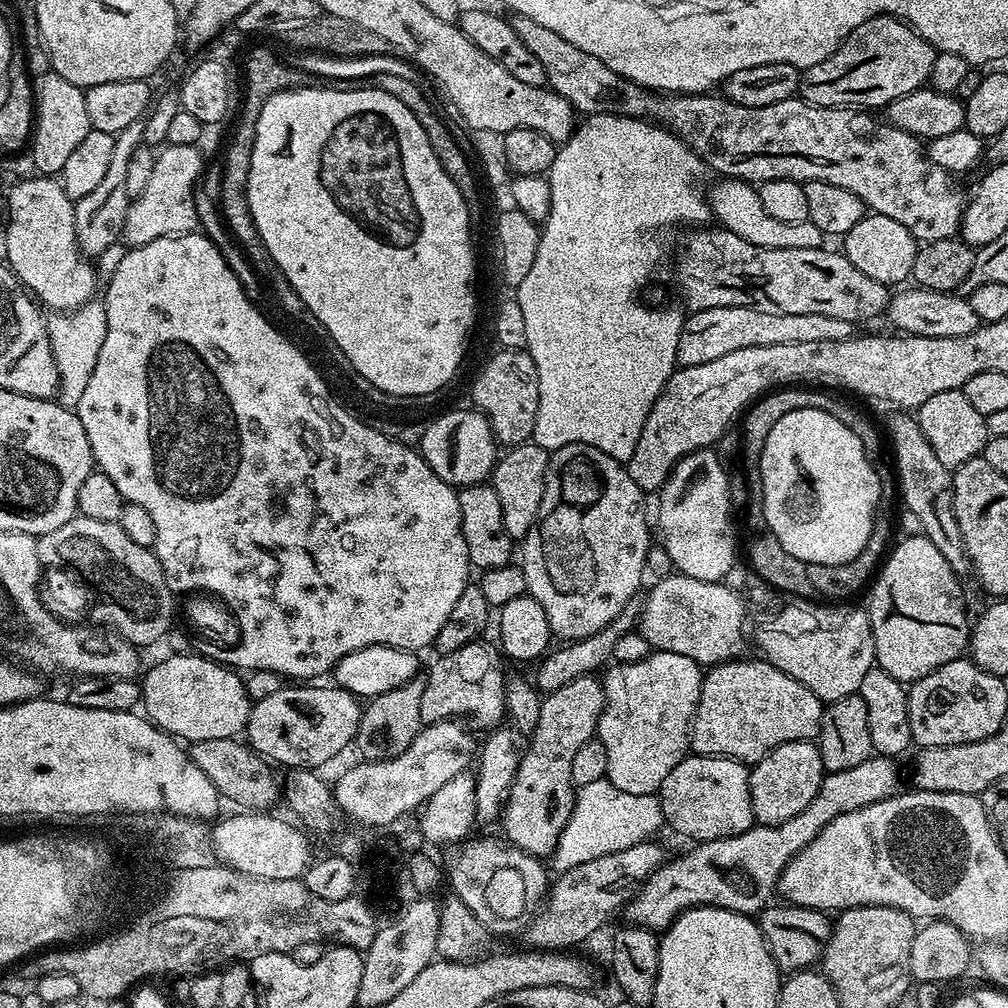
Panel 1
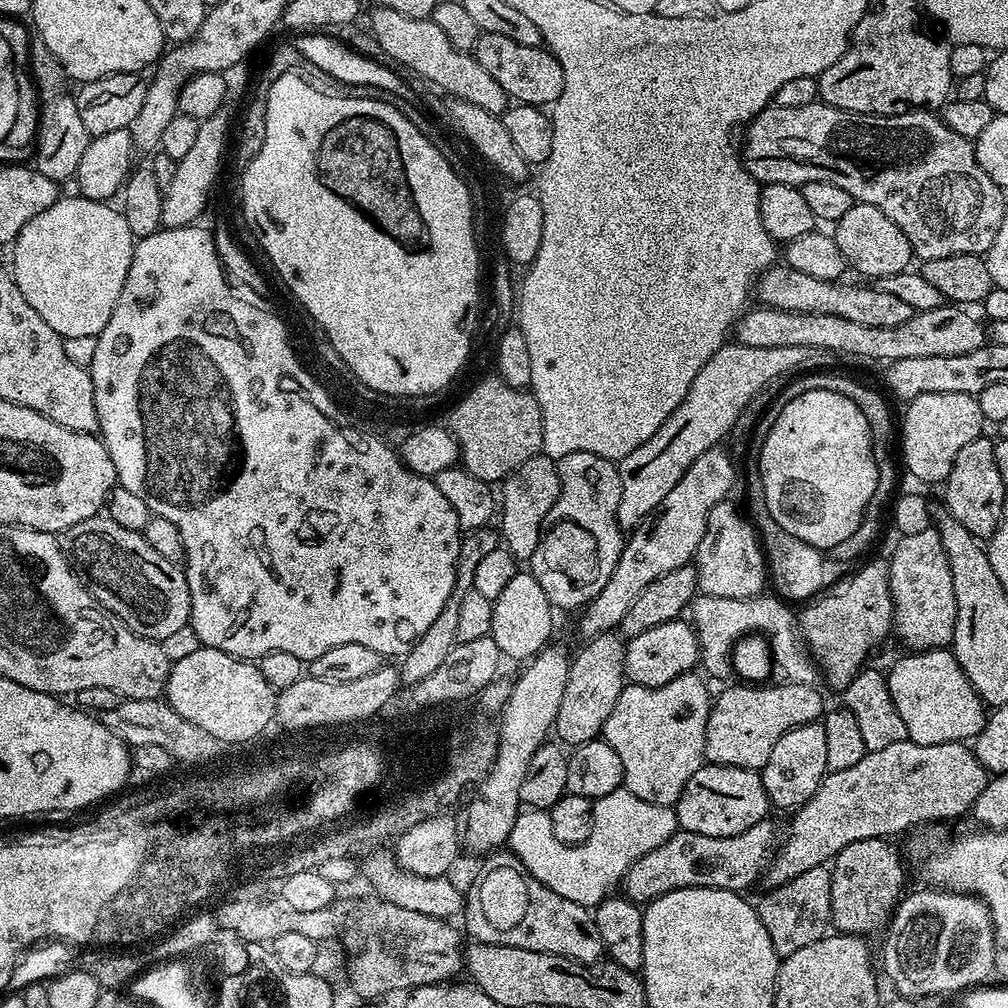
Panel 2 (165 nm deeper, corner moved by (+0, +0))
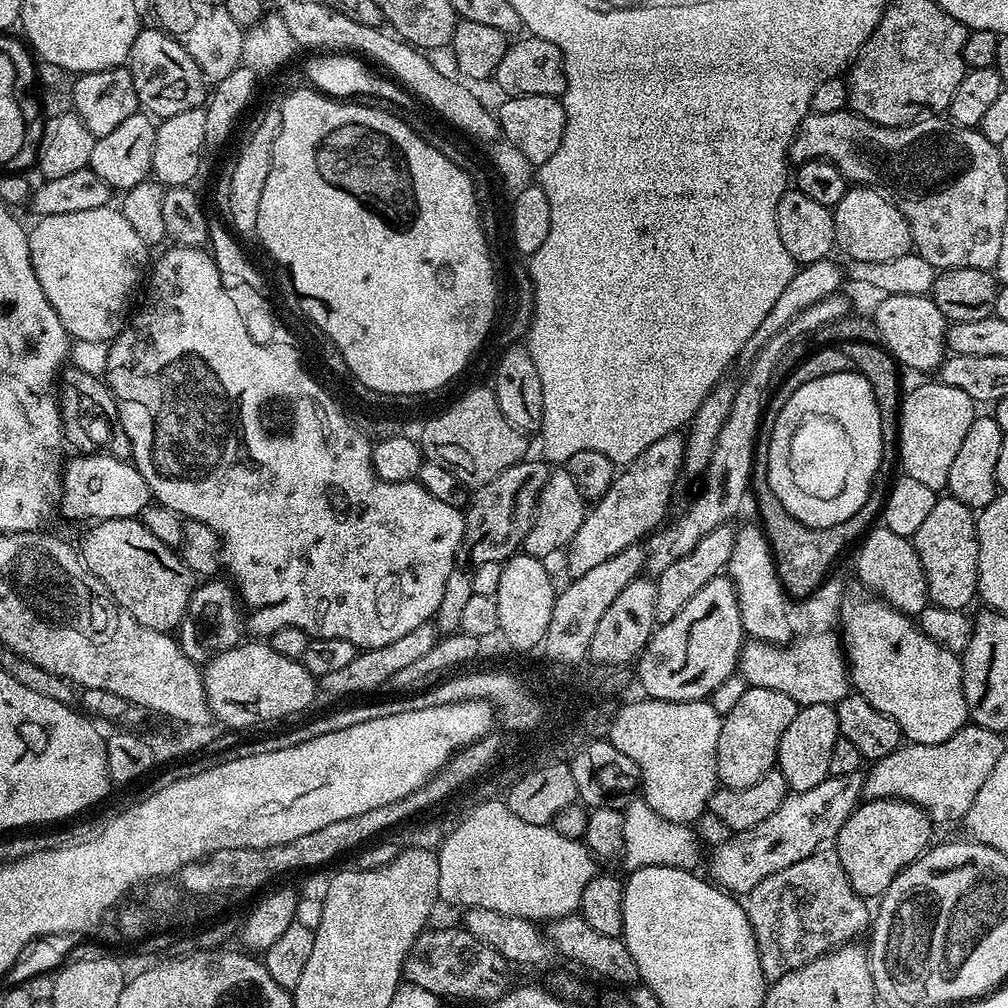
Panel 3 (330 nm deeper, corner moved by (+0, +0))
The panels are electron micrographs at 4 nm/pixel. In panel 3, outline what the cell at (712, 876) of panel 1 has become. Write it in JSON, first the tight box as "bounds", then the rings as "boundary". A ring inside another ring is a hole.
{"bounds":[863,722,1006,825],"boundary":[[[971,722],[959,728],[946,742],[937,744],[901,743],[886,758],[875,761],[867,769],[863,795],[868,800],[904,800],[923,808],[937,825],[951,820],[963,821],[974,806],[978,790],[994,770],[994,762],[1006,750],[1001,733],[991,732]]]}

